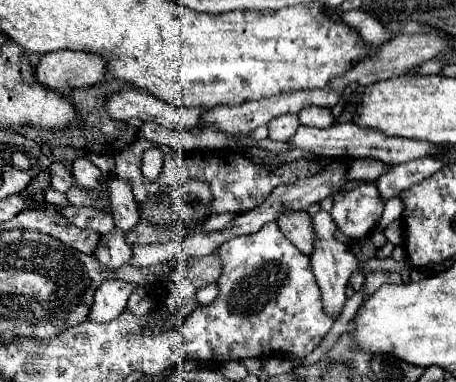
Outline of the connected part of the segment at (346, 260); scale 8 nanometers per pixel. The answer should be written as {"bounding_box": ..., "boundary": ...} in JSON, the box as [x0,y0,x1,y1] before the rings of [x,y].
{"bounding_box":[312,211,358,315],"boundary":[[[318,211],[314,217],[312,217],[312,229],[314,229],[314,249],[312,249],[312,271],[318,279],[318,285],[320,285],[320,291],[322,291],[322,301],[324,301],[324,307],[330,315],[340,315],[342,307],[344,307],[344,301],[346,301],[346,285],[348,285],[348,279],[350,275],[358,269],[358,261],[352,253],[352,249],[348,245],[344,245],[342,241],[336,239],[336,225],[330,217],[330,213],[326,211]]]}

